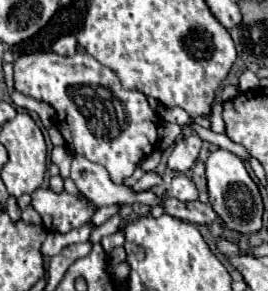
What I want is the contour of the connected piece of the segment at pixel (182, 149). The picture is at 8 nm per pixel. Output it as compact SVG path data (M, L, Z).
M191 136L191 138L183 138L181 142L175 144L175 150L173 154L169 156L169 168L173 172L181 172L185 174L187 170L193 168L195 160L197 160L197 154L199 154L199 148L201 148L201 138L199 136Z

